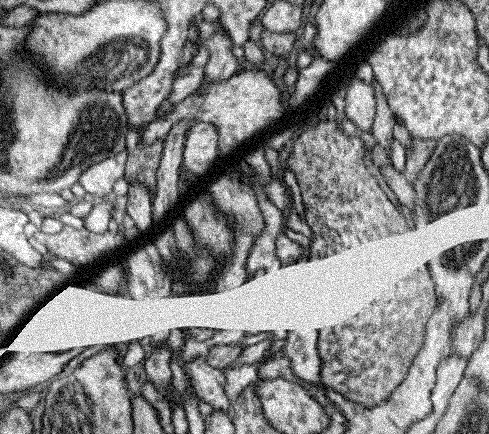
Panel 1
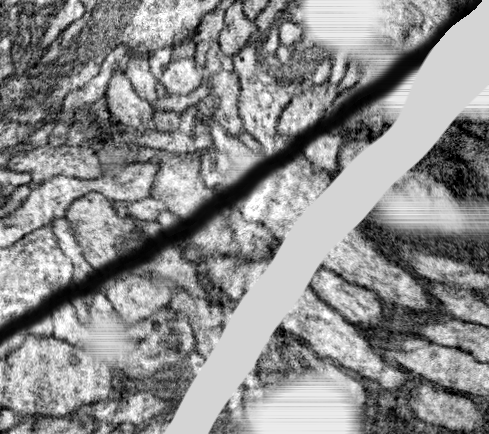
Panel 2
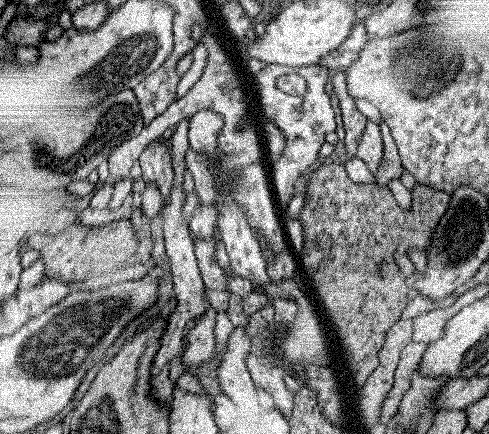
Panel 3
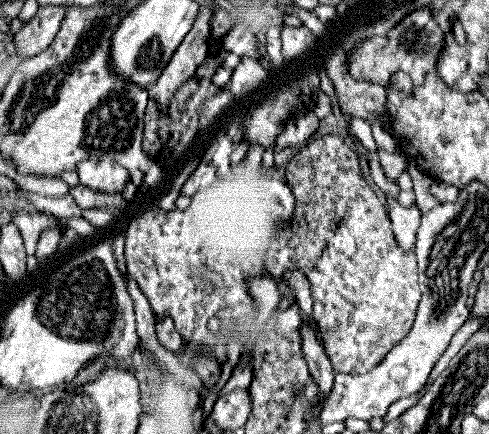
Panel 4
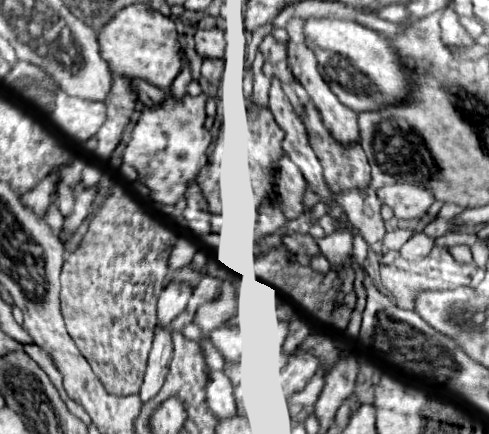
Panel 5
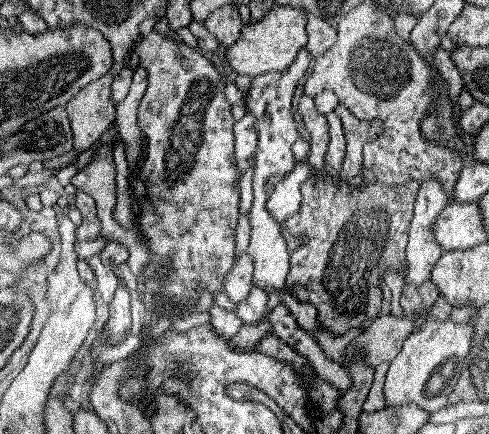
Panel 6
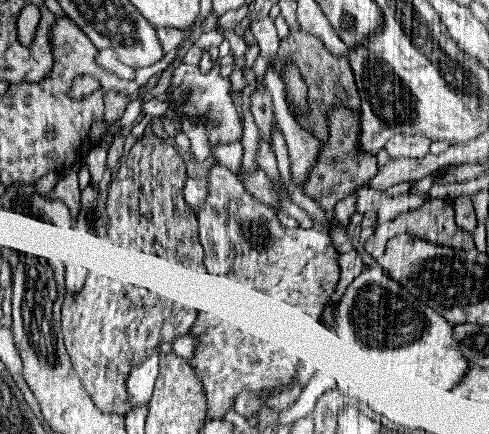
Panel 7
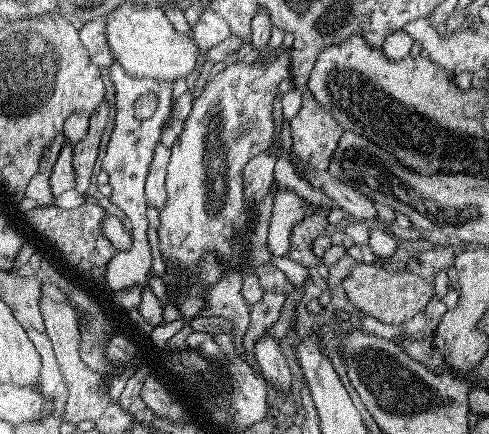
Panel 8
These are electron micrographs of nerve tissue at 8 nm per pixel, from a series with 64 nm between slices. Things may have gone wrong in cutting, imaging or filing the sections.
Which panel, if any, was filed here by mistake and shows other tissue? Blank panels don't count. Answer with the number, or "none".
2

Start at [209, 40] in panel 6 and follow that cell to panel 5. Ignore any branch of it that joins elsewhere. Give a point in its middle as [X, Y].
[212, 70]

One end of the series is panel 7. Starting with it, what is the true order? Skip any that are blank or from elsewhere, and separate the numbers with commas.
7, 4, 5, 1, 3, 8, 6

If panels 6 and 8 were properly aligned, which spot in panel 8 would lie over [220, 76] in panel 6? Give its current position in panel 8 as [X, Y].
[200, 87]

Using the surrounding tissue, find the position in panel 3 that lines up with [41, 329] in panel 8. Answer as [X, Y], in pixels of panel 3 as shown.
[408, 344]

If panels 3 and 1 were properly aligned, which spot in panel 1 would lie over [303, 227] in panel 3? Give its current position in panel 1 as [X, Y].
[303, 181]

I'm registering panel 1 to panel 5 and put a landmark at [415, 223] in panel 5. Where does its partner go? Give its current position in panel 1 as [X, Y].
[93, 200]

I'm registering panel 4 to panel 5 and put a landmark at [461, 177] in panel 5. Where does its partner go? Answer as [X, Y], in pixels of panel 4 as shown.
[53, 153]

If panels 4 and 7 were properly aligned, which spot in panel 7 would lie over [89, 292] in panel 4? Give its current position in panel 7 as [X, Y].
[381, 305]

